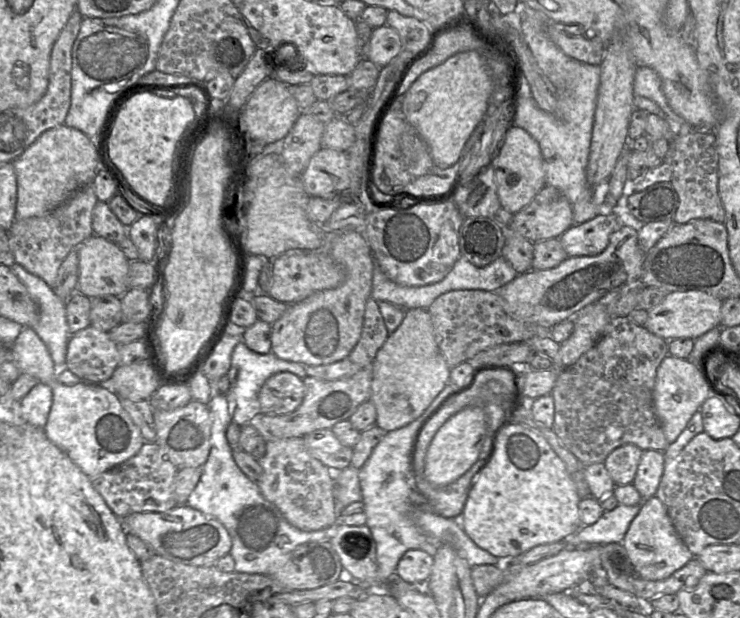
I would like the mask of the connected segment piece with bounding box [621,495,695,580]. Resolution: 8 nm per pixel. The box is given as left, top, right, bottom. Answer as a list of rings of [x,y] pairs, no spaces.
[[[656,495],[643,501],[621,544],[635,570],[646,580],[667,578],[695,557],[676,532],[666,507]]]

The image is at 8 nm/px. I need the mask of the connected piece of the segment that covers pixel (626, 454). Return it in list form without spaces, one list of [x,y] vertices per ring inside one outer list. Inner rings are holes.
[[[625,444],[614,449],[604,465],[616,485],[632,484],[643,451],[634,444]]]

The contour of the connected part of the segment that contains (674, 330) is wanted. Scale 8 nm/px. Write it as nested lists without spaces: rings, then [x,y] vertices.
[[[690,290],[684,292],[671,292],[657,306],[648,310],[648,318],[643,325],[649,332],[667,341],[678,338],[696,339],[713,328],[720,327],[721,307],[723,301],[702,291]]]

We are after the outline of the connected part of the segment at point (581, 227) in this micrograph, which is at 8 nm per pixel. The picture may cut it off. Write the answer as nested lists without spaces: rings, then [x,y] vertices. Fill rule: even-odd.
[[[602,213],[586,222],[574,224],[559,237],[569,257],[594,256],[607,248],[611,234],[621,227],[616,214]]]

